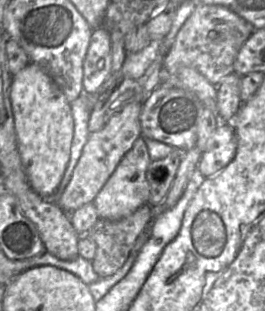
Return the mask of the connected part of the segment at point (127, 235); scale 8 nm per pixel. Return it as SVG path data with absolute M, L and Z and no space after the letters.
M146 203L140 206L135 212L120 220L109 220L99 218L94 226L87 233L96 243L96 255L92 260L94 271L100 278L114 275L128 259L136 240L142 232L150 225L151 205Z

